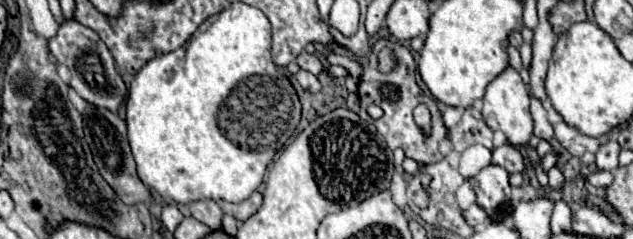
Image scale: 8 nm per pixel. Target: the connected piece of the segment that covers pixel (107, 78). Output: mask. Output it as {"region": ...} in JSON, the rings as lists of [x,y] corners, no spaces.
{"region":[[[64,21],[58,29],[58,35],[50,41],[50,51],[58,63],[64,63],[70,69],[72,73],[70,85],[76,89],[76,93],[82,99],[86,99],[94,107],[104,107],[108,111],[118,113],[128,89],[116,71],[116,65],[108,47],[92,29],[80,25],[78,21]]]}

